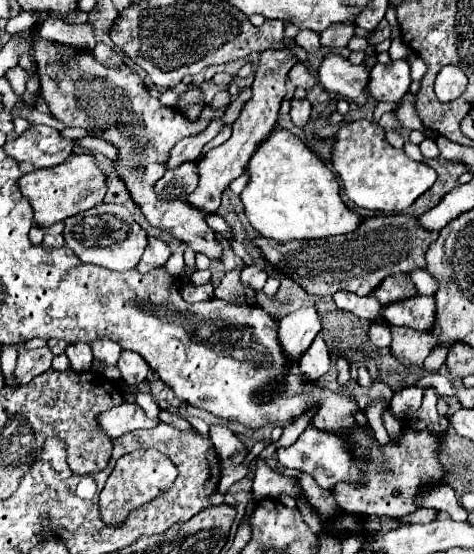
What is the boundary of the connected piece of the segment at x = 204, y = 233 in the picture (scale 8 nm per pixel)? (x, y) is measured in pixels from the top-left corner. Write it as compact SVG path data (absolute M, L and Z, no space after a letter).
M35 37L33 59L41 77L41 97L49 105L51 115L69 127L91 127L95 137L107 139L119 149L121 159L115 161L115 169L125 181L133 201L143 209L149 223L173 233L195 253L221 261L225 245L205 223L203 213L181 201L163 201L155 193L155 183L167 171L165 161L173 145L185 137L199 135L209 125L209 119L189 121L179 109L161 105L159 99L153 99L147 93L143 77L137 69L131 69L131 65L105 67L95 59L93 51L63 55L59 59L59 51L55 49L53 41Z

